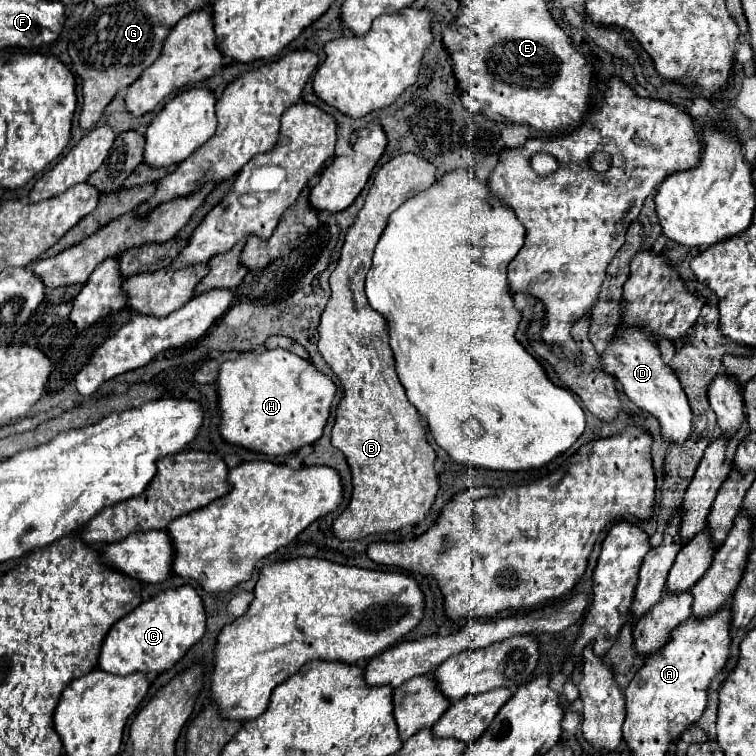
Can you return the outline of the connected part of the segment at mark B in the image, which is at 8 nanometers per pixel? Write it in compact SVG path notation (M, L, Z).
M405 153L387 161L377 171L363 209L347 229L337 267L329 277L331 297L319 323L319 353L345 389L331 441L345 453L353 473L351 503L333 521L333 533L341 541L357 541L367 535L419 525L431 513L439 491L435 451L427 443L417 409L409 403L397 379L387 321L371 309L365 297L365 271L371 267L373 249L387 225L389 213L407 197L427 191L435 181L435 167L417 155Z

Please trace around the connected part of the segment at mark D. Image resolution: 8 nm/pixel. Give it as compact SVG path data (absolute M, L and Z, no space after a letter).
M627 327L611 341L607 351L601 355L603 357L603 367L607 373L615 375L617 381L623 385L625 395L643 411L649 411L657 417L661 425L661 435L663 441L667 443L677 443L683 445L691 433L691 407L689 401L679 385L677 375L673 373L671 367L667 367L661 361L659 347L653 337L649 337L643 329L639 327Z

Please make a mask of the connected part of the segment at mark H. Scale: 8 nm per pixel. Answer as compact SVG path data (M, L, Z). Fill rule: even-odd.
M271 349L257 355L241 353L239 359L225 361L217 377L217 391L225 441L265 455L287 455L323 435L337 387L311 361L287 349Z

